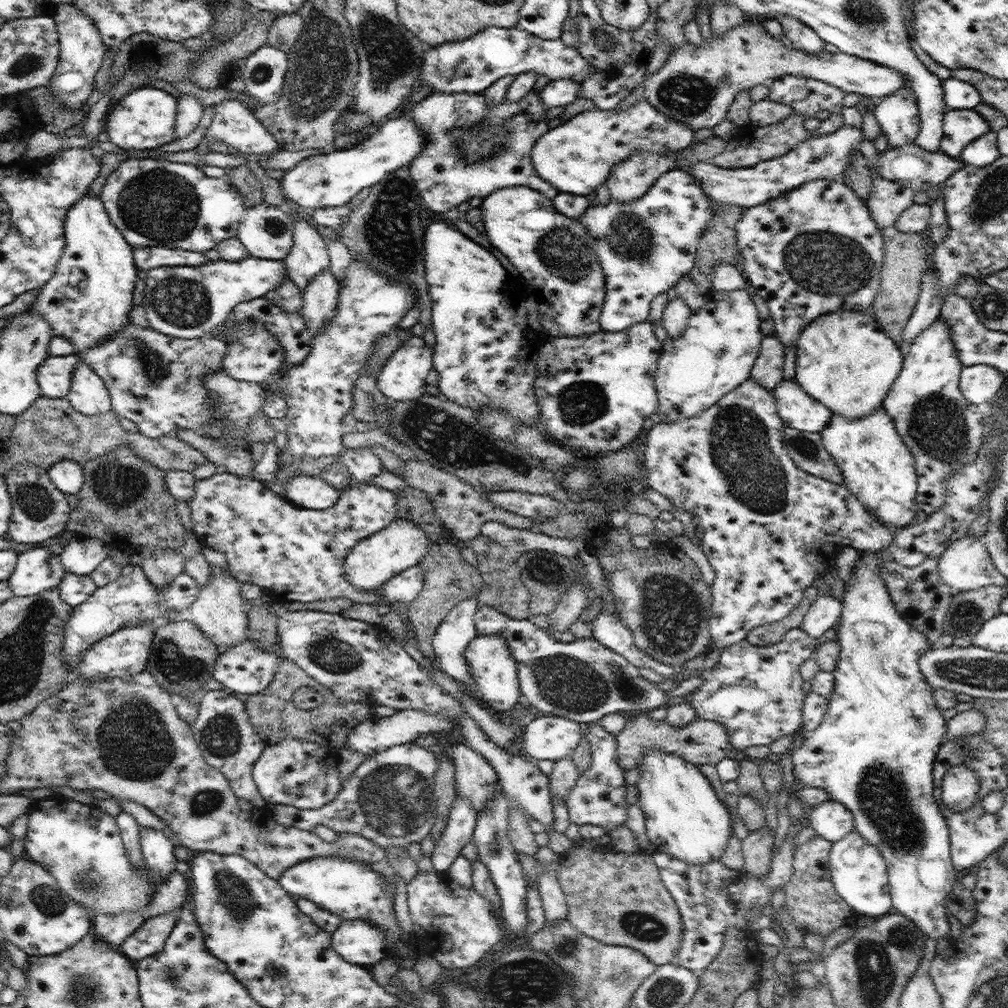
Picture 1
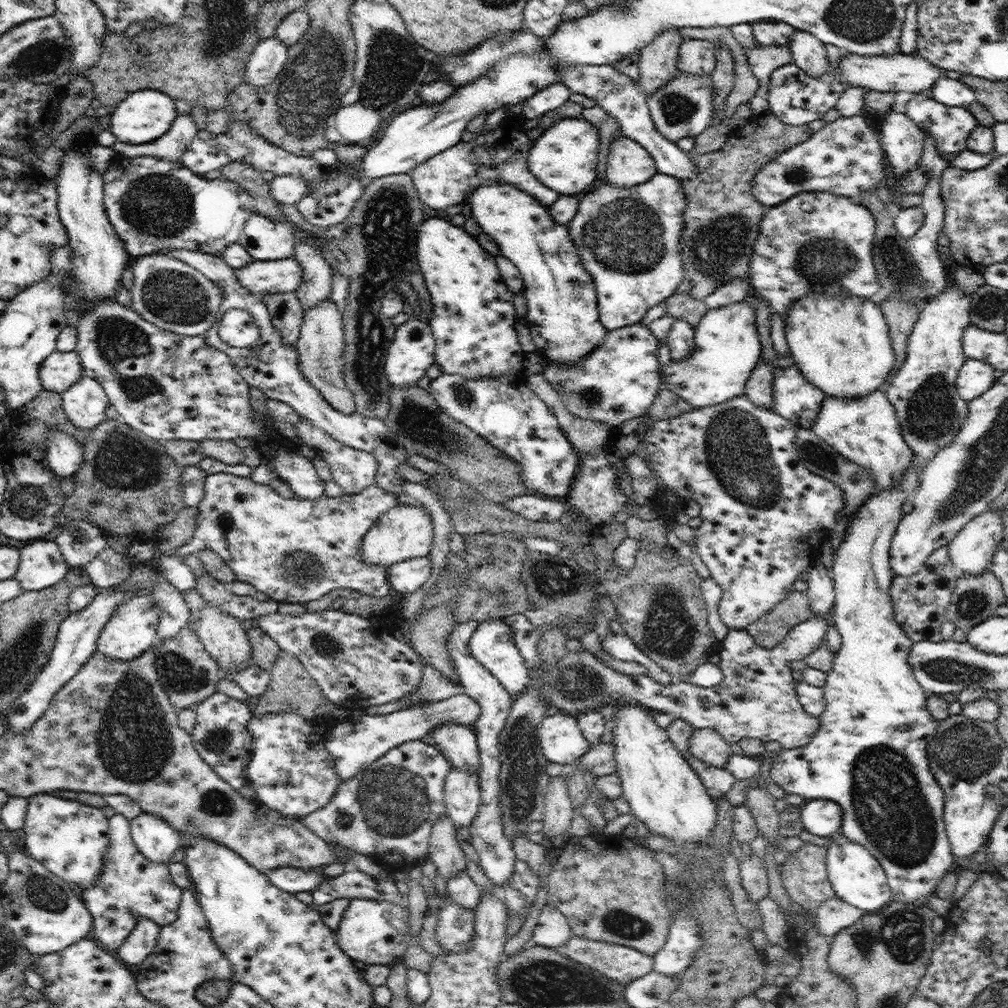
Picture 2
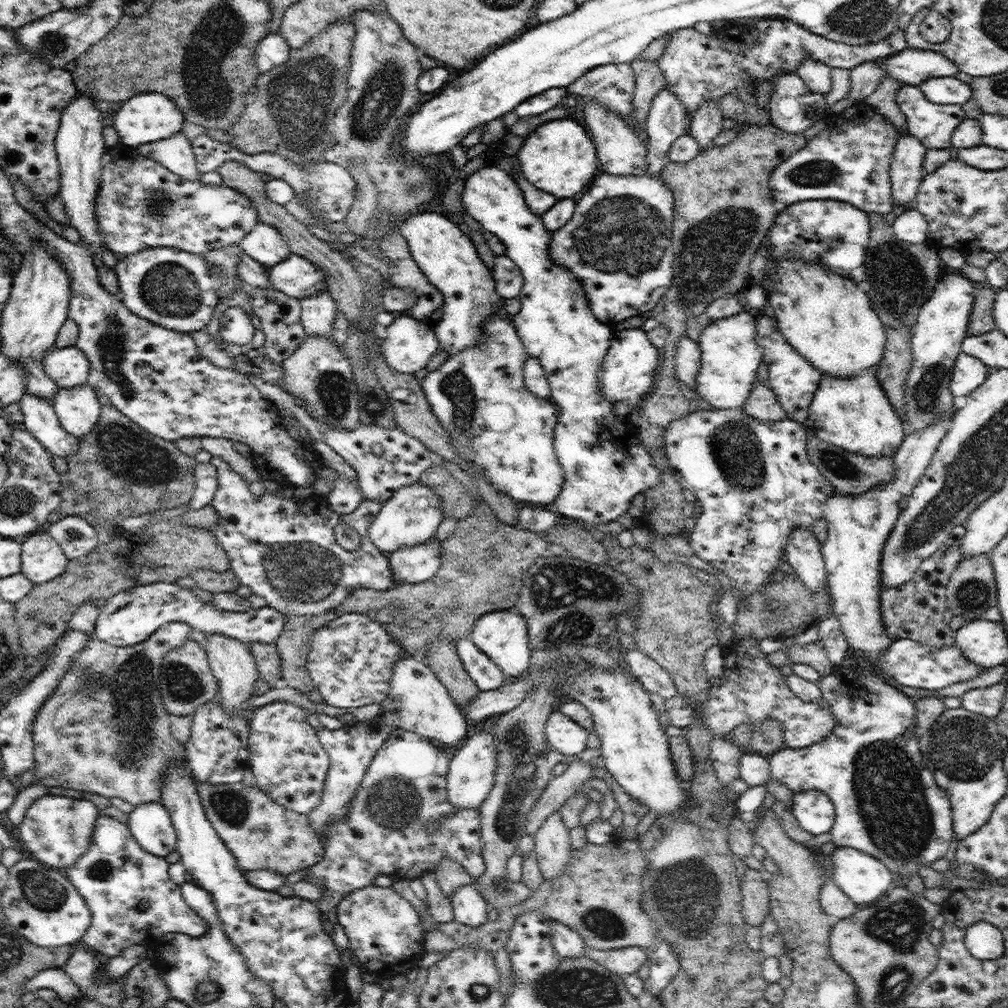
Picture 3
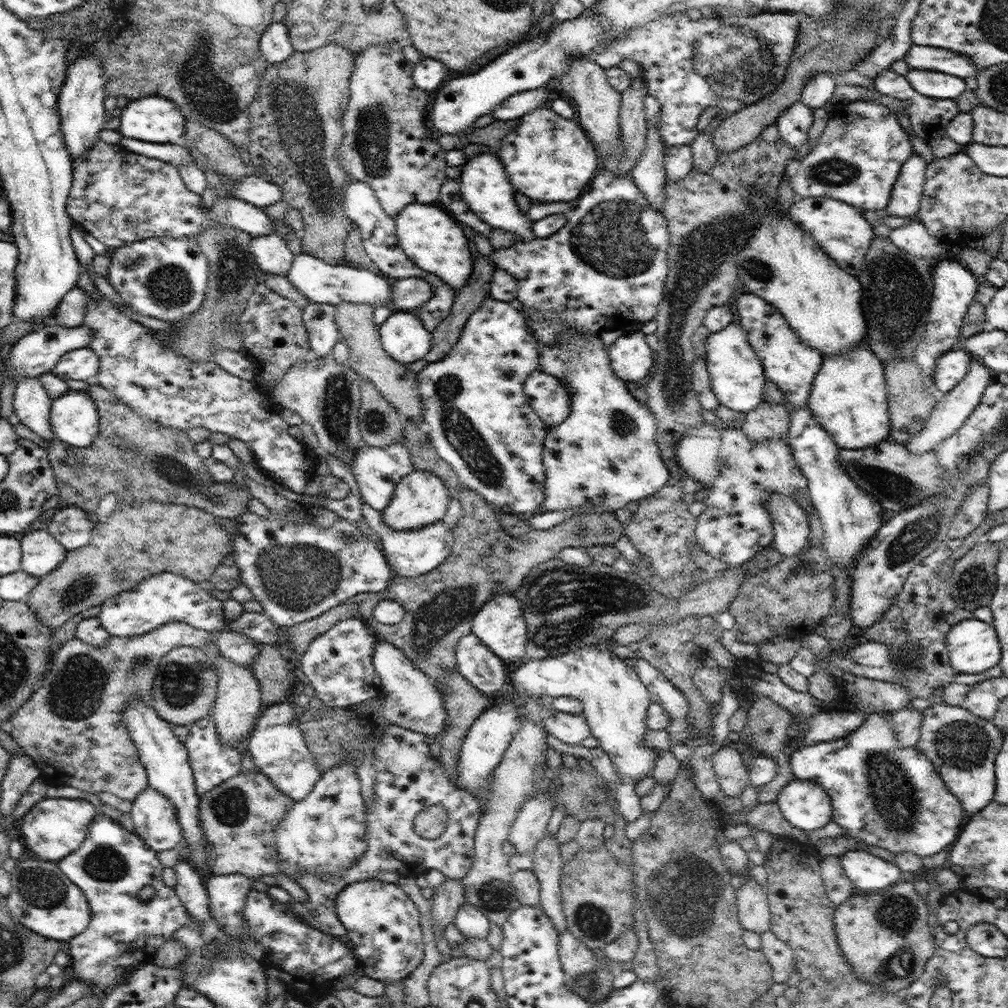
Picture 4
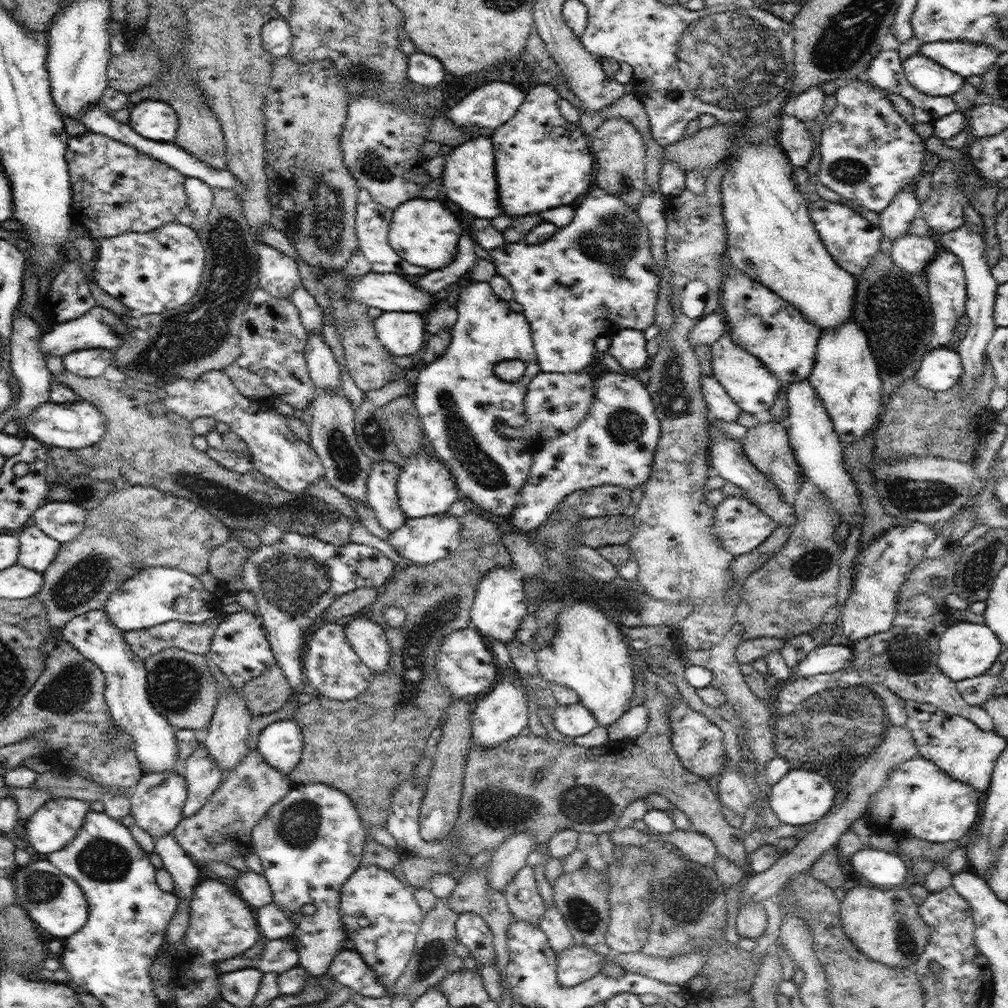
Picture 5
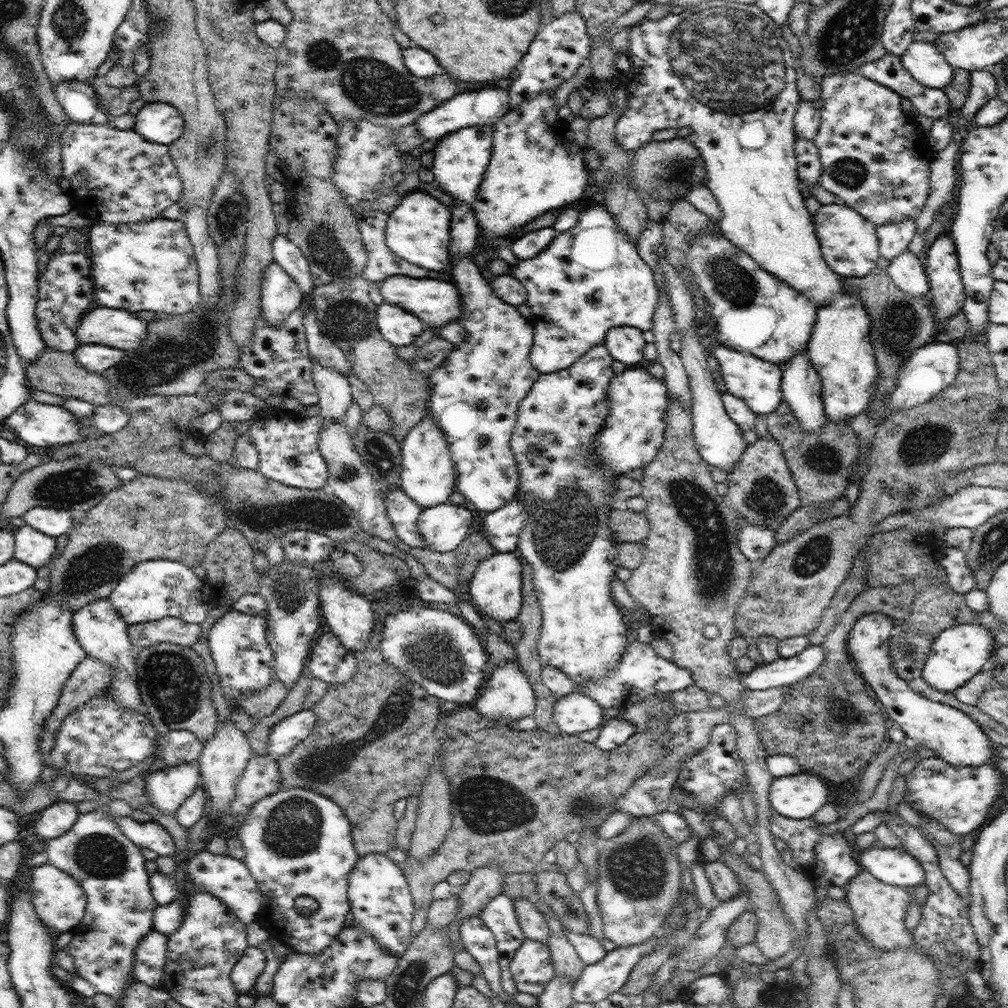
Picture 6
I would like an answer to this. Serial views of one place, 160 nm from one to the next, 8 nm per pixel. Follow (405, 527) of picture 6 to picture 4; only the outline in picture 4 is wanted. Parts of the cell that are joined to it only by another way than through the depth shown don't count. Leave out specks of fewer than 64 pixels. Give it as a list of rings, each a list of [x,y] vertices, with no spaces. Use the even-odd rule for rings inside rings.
[[[402,438],[384,448],[373,447],[362,442],[355,452],[353,473],[364,502],[383,514],[393,495],[393,489],[408,473],[414,472],[417,466],[409,454],[405,440]]]

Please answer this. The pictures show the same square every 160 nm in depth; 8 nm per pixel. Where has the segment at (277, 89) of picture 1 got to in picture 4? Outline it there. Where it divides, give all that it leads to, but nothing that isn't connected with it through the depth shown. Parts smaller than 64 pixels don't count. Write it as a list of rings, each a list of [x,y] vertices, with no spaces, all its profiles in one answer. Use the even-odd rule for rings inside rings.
[[[276,21],[262,33],[259,47],[270,65],[286,60],[294,51],[286,25]]]

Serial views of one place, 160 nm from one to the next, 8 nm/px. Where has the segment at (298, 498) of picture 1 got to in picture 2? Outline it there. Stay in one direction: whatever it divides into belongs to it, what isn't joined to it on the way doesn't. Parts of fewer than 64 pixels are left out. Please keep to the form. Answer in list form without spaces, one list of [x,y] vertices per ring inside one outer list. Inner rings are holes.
[[[103,298],[99,302],[89,302],[87,308],[83,310],[79,322],[76,324],[77,328],[77,345],[75,351],[80,357],[86,377],[94,378],[105,390],[107,397],[109,398],[109,404],[114,406],[119,417],[129,424],[132,428],[143,432],[146,436],[153,438],[158,442],[174,441],[174,440],[191,440],[198,441],[204,439],[218,439],[219,441],[231,440],[240,437],[250,437],[258,452],[264,457],[270,458],[275,456],[275,467],[280,478],[286,483],[292,490],[296,497],[305,498],[306,500],[318,500],[324,496],[324,483],[316,472],[313,462],[310,459],[304,457],[299,451],[297,451],[296,444],[292,440],[284,439],[277,436],[276,430],[272,425],[259,426],[259,424],[253,419],[252,407],[249,399],[249,388],[250,386],[246,383],[246,380],[242,378],[239,372],[235,369],[233,362],[230,357],[221,350],[210,346],[205,339],[205,335],[200,336],[186,336],[184,334],[176,334],[169,330],[164,330],[154,326],[151,322],[148,322],[142,318],[135,310],[126,308],[118,303],[114,298]]]

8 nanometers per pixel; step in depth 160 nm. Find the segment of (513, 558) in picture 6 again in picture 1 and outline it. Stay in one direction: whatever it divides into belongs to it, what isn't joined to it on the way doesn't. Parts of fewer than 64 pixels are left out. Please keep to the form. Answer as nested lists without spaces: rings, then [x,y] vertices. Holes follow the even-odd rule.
[[[482,635],[473,638],[464,652],[464,659],[468,663],[473,684],[475,684],[475,696],[484,705],[494,710],[510,710],[522,697],[519,687],[516,662],[506,639],[500,635]]]

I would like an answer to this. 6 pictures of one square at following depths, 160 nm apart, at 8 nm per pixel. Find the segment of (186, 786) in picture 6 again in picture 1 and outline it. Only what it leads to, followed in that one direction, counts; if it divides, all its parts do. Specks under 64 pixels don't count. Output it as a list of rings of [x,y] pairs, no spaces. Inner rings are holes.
[[[56,794],[47,799],[31,801],[28,811],[27,833],[23,840],[26,852],[33,862],[40,864],[56,879],[58,887],[72,900],[87,907],[89,912],[120,914],[123,910],[142,910],[155,894],[157,884],[176,871],[177,859],[174,847],[177,844],[161,830],[140,827],[141,851],[146,866],[144,870],[138,872],[134,866],[130,866],[116,819],[107,812],[102,812],[96,805],[84,804]]]

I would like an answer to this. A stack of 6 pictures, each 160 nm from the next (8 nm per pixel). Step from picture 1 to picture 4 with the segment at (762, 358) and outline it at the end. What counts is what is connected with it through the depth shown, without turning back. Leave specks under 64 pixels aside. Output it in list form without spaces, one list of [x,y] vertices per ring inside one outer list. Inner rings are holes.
[[[760,401],[756,408],[746,413],[741,429],[751,441],[769,441],[786,438],[791,416],[788,406]]]

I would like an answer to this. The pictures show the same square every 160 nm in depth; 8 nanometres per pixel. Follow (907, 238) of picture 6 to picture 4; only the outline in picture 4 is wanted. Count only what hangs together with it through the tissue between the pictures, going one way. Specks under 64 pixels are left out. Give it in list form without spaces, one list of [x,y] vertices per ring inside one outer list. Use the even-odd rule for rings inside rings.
[[[912,151],[910,160],[904,162],[898,179],[892,187],[889,203],[886,208],[892,215],[916,219],[916,214],[921,205],[921,194],[925,186],[926,166],[927,163],[924,161],[924,158],[919,153]]]

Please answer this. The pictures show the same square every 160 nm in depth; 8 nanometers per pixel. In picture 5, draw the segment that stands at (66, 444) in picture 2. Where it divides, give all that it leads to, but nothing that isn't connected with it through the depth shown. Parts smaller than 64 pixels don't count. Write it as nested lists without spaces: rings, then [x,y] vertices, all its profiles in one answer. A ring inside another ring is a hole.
[[[17,308],[13,312],[13,329],[11,334],[11,374],[20,383],[20,398],[14,406],[16,417],[27,418],[44,402],[50,400],[53,384],[52,372],[46,367],[46,357],[39,351],[39,342],[43,332],[33,317],[22,315]]]

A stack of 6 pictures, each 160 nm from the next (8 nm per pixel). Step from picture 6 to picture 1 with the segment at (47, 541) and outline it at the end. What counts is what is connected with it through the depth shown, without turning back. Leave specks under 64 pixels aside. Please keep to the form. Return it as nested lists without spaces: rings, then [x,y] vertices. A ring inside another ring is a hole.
[[[43,543],[17,556],[8,583],[13,597],[26,597],[59,587],[66,572],[60,558]]]

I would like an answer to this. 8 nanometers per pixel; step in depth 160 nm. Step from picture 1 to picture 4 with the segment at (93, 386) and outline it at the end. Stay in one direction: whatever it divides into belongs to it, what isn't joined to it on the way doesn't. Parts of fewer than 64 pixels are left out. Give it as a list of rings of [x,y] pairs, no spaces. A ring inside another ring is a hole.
[[[68,390],[53,399],[50,422],[55,438],[75,447],[90,446],[99,431],[99,410],[85,391]]]

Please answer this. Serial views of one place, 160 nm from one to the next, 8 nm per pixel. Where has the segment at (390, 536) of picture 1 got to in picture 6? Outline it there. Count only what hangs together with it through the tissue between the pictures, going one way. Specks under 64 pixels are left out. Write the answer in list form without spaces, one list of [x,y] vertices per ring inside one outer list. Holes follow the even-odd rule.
[[[429,411],[401,442],[401,489],[423,509],[449,502],[456,489],[456,471],[449,444]]]

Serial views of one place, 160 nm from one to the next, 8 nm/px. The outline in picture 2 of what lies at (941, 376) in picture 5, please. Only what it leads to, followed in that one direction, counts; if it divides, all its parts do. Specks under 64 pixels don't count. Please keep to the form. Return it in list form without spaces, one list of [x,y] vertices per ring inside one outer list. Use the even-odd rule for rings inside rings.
[[[967,358],[959,370],[956,380],[956,390],[962,400],[966,402],[982,396],[983,392],[990,390],[996,383],[998,373],[987,362]]]

